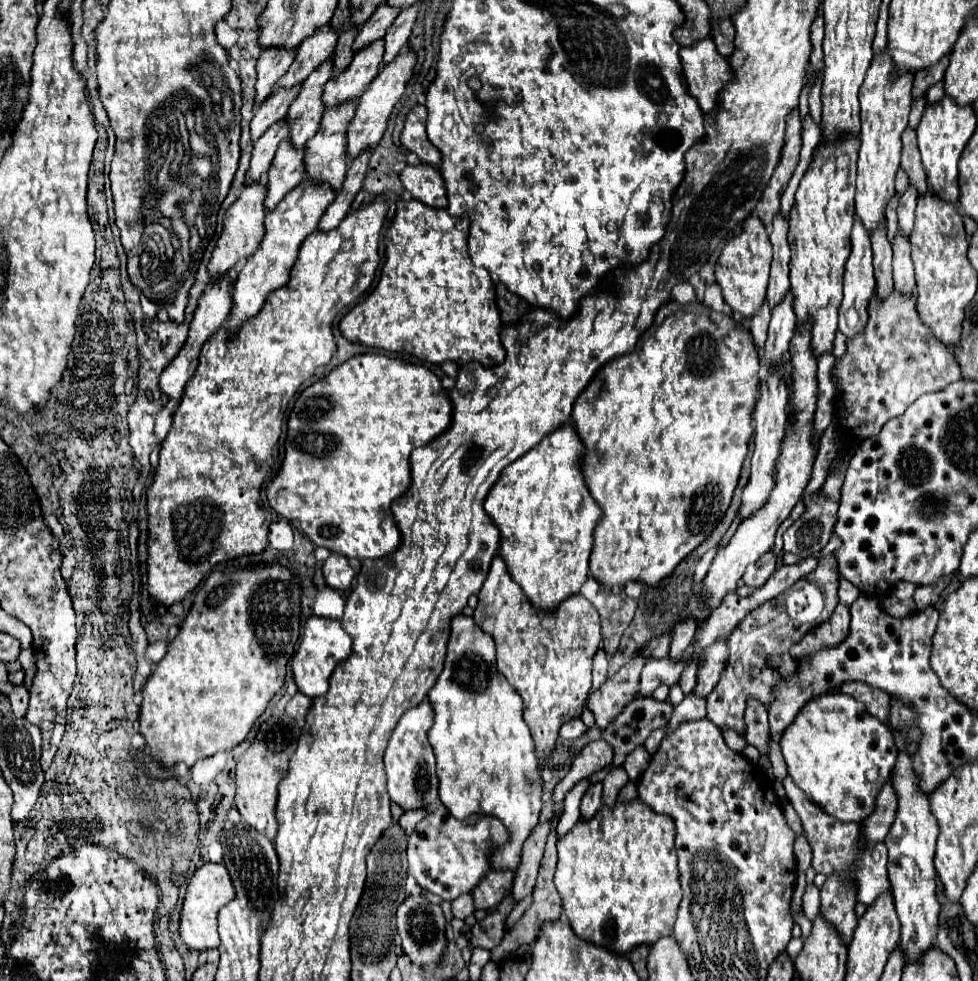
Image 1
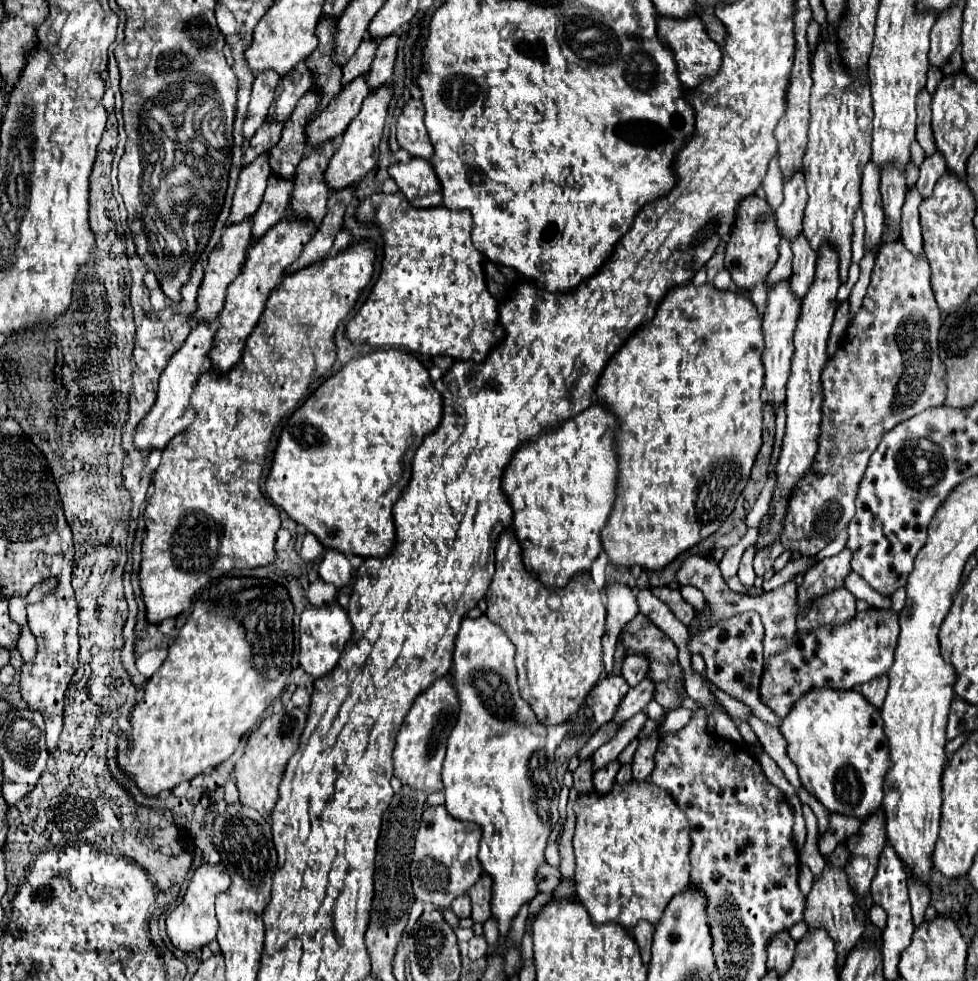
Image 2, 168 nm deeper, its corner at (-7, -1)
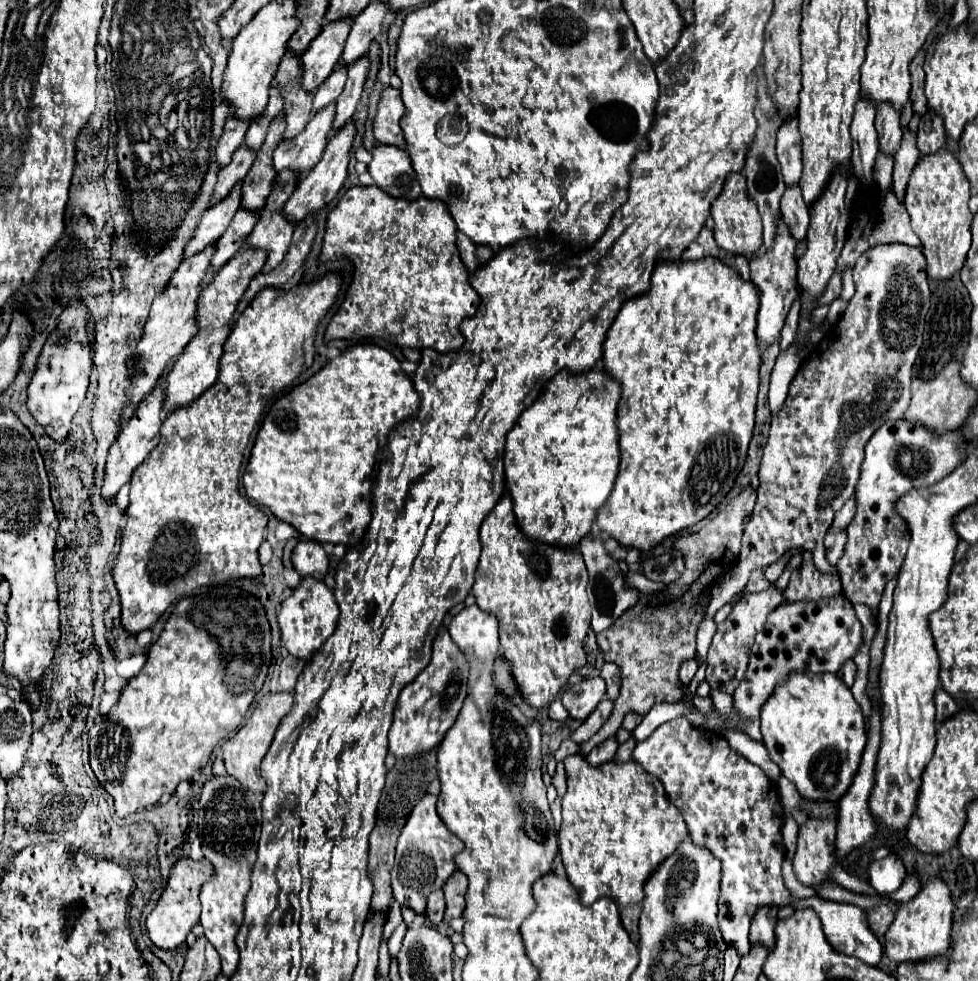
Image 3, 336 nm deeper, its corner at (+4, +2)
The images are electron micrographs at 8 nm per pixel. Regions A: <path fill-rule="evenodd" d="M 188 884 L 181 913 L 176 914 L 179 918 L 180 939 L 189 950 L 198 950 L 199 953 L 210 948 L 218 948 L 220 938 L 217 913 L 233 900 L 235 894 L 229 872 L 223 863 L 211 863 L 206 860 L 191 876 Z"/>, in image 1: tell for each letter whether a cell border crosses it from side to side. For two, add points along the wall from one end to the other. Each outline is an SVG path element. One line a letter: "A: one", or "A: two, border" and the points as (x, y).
A: one

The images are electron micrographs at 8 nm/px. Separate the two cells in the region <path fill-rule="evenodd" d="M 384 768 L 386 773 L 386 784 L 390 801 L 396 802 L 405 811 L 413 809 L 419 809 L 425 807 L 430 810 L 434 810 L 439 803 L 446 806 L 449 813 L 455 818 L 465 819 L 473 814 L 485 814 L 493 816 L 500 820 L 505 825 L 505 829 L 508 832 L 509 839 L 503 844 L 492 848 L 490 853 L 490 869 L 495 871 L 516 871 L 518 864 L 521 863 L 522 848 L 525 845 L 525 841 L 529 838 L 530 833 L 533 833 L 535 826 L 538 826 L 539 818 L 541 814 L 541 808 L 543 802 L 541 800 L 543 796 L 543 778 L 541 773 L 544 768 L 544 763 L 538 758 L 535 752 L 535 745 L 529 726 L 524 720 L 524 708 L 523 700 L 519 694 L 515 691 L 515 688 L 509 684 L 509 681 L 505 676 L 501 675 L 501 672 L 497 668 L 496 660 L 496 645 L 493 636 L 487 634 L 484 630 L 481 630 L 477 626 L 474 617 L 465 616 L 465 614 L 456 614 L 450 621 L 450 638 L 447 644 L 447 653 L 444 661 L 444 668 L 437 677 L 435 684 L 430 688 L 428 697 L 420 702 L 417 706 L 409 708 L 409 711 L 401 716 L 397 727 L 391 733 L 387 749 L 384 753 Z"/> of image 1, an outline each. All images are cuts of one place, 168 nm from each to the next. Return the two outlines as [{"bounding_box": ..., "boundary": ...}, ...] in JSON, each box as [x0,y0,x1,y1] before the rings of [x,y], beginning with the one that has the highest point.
[{"bounding_box":[428,613,544,872],"boundary":[[[461,613],[450,621],[444,668],[430,688],[428,699],[434,710],[434,723],[429,729],[428,740],[435,753],[440,803],[458,819],[485,814],[500,820],[505,825],[509,839],[492,848],[490,869],[515,872],[521,863],[525,841],[539,823],[543,806],[541,770],[544,763],[535,752],[530,728],[524,720],[523,700],[498,671],[495,640],[477,626],[474,617]]]},{"bounding_box":[384,697,440,811],"boundary":[[[425,697],[401,716],[385,749],[384,768],[390,801],[396,802],[405,811],[423,807],[430,811],[440,803],[435,753],[428,740],[433,723],[434,710],[428,697]]]}]

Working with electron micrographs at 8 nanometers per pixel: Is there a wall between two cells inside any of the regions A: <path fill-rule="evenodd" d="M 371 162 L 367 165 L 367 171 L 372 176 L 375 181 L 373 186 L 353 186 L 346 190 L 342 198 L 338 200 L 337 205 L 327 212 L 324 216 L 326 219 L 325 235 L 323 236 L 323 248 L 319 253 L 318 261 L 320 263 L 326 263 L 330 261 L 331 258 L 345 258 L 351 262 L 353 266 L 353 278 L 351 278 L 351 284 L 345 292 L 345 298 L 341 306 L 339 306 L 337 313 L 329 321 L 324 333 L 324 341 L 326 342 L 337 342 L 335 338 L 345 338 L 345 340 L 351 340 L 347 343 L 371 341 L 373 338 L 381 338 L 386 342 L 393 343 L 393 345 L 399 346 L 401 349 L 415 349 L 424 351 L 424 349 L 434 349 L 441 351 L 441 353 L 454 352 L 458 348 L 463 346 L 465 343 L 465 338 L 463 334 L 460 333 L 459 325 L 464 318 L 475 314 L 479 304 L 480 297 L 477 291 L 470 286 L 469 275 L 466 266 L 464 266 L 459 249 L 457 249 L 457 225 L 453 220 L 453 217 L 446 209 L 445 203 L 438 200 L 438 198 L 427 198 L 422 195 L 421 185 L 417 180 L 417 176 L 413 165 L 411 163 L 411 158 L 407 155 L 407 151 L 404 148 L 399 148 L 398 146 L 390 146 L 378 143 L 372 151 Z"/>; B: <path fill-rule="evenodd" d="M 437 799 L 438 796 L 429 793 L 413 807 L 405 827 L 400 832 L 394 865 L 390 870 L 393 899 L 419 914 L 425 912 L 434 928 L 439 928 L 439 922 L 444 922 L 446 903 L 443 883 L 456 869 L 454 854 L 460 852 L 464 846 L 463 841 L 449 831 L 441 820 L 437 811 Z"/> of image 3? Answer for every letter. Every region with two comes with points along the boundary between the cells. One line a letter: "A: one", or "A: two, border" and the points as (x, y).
A: two, border (375, 185), (393, 197), (413, 199), (421, 194)
B: two, border (441, 889), (435, 889), (425, 899), (425, 912)

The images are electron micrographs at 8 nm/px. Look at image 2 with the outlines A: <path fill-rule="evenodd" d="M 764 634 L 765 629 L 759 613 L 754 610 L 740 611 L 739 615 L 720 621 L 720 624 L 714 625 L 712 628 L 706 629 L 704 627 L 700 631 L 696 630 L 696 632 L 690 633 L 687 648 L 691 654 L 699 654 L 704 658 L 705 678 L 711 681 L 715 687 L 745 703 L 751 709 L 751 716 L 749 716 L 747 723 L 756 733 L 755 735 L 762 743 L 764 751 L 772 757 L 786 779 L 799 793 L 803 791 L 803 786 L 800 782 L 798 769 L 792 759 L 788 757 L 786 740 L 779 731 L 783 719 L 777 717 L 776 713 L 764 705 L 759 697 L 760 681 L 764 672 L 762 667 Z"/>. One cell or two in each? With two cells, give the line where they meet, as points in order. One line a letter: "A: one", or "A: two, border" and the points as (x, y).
A: two, border (751, 714), (764, 723), (779, 729)

